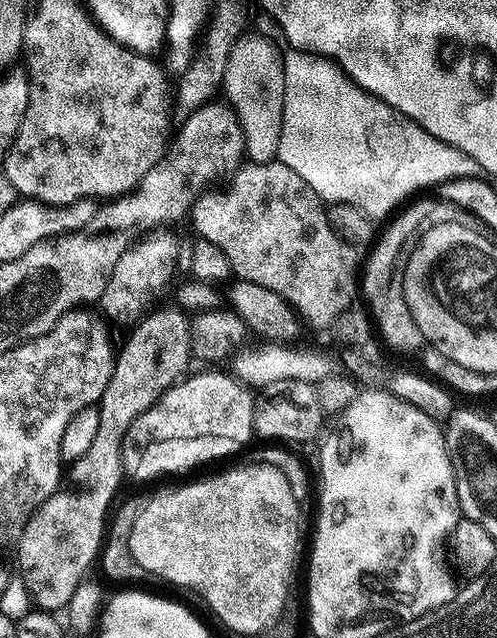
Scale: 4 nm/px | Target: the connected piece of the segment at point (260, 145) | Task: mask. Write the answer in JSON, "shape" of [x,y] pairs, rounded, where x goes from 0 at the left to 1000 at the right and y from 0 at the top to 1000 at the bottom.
{"shape":[[[487,53],[467,72],[459,86],[459,99],[453,102],[447,147],[459,168],[471,174],[477,190],[489,204],[489,227],[493,243],[509,255],[555,254],[565,221],[565,190],[569,188],[569,166],[573,165],[573,114],[569,113],[569,89],[563,75],[553,75],[545,61],[529,55]]]}

